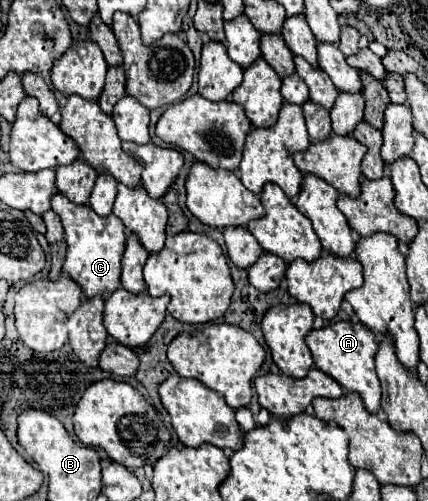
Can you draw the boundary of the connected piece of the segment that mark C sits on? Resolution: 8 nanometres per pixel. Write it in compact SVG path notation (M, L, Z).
M59 193L53 197L51 207L65 227L67 257L63 263L63 273L83 289L87 299L117 291L121 287L121 257L127 241L121 219L115 215L99 217L89 205L75 205Z

